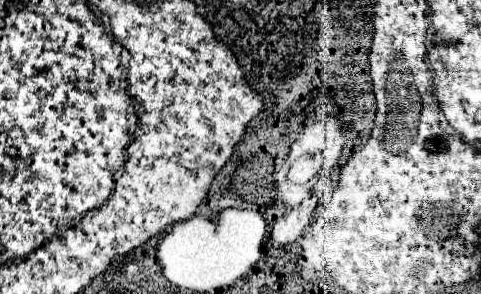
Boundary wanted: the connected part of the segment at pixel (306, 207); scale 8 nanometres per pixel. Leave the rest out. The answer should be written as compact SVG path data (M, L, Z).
M310 190L306 194L306 198L296 206L292 208L288 214L284 214L272 228L272 236L270 236L270 242L274 248L284 248L292 242L296 242L302 234L302 230L310 224L310 218L312 218L312 210L316 208L318 204L318 196L314 190Z

